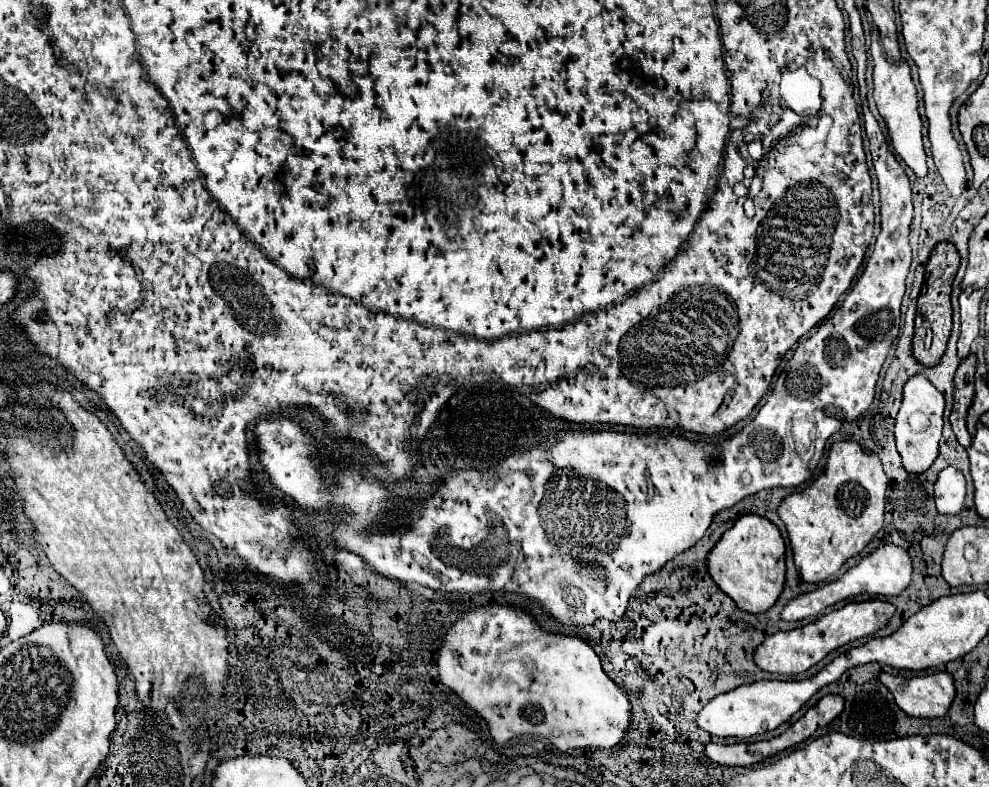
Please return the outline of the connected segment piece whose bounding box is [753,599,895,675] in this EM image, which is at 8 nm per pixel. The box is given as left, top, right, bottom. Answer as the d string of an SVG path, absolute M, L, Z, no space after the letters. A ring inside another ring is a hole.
M881 599L851 601L845 607L835 609L805 627L791 629L791 631L779 631L779 633L767 637L753 653L753 659L755 659L757 667L767 673L777 673L777 675L803 673L811 665L817 665L833 649L847 645L855 639L867 637L867 635L875 633L877 629L885 627L889 623L889 619L893 617L893 613L895 613L895 607L889 601L881 601Z

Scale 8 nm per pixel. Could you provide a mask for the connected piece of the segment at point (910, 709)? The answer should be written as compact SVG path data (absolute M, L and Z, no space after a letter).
M881 673L879 681L893 693L895 703L911 717L943 717L955 697L955 685L949 673L911 679Z

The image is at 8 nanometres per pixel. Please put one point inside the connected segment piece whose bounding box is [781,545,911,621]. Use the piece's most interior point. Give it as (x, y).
(887, 571)

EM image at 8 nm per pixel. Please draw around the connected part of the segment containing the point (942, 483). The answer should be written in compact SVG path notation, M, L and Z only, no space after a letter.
M947 467L935 481L935 507L941 515L957 515L965 499L965 477L959 469Z

